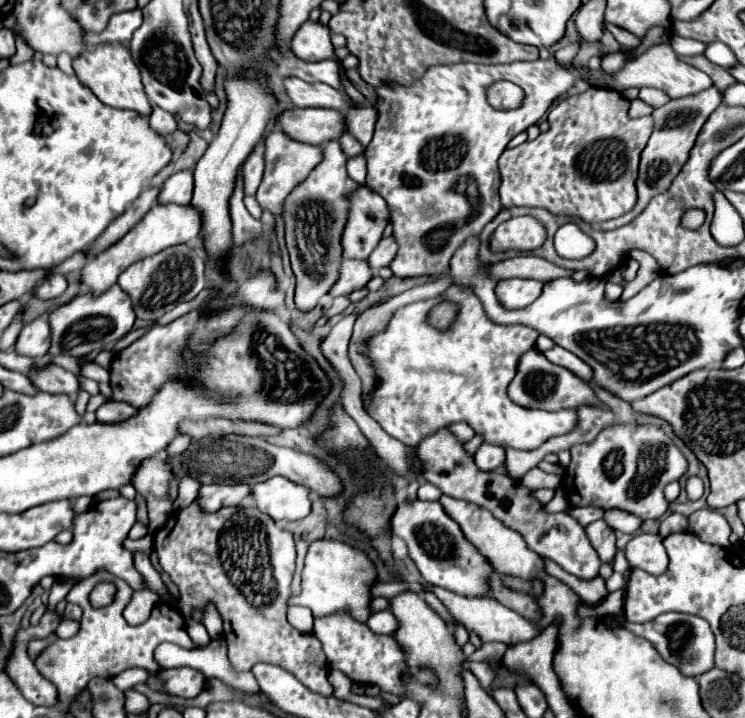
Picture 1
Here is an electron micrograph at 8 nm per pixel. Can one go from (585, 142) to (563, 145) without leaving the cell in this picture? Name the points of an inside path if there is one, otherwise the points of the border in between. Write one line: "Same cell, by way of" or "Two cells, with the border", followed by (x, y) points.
Same cell, by way of (570, 138)

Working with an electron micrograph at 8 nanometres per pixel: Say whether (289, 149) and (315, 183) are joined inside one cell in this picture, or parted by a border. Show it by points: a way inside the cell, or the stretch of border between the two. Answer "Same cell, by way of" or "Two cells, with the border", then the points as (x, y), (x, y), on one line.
Two cells, with the border (282, 216), (285, 199), (292, 194), (301, 184), (301, 181), (304, 181), (309, 176), (309, 173), (322, 161), (324, 151)

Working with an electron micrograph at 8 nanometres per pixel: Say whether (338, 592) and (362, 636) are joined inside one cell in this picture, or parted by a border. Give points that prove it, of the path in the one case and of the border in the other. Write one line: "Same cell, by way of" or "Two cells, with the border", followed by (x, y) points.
Two cells, with the border (314, 618), (326, 617), (336, 612), (348, 611), (358, 622), (366, 623)

